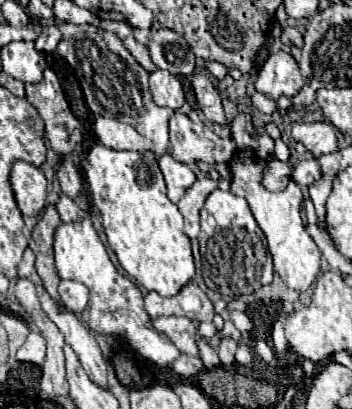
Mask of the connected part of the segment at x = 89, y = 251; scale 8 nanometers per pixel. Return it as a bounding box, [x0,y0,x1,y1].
[54,218,178,366]

